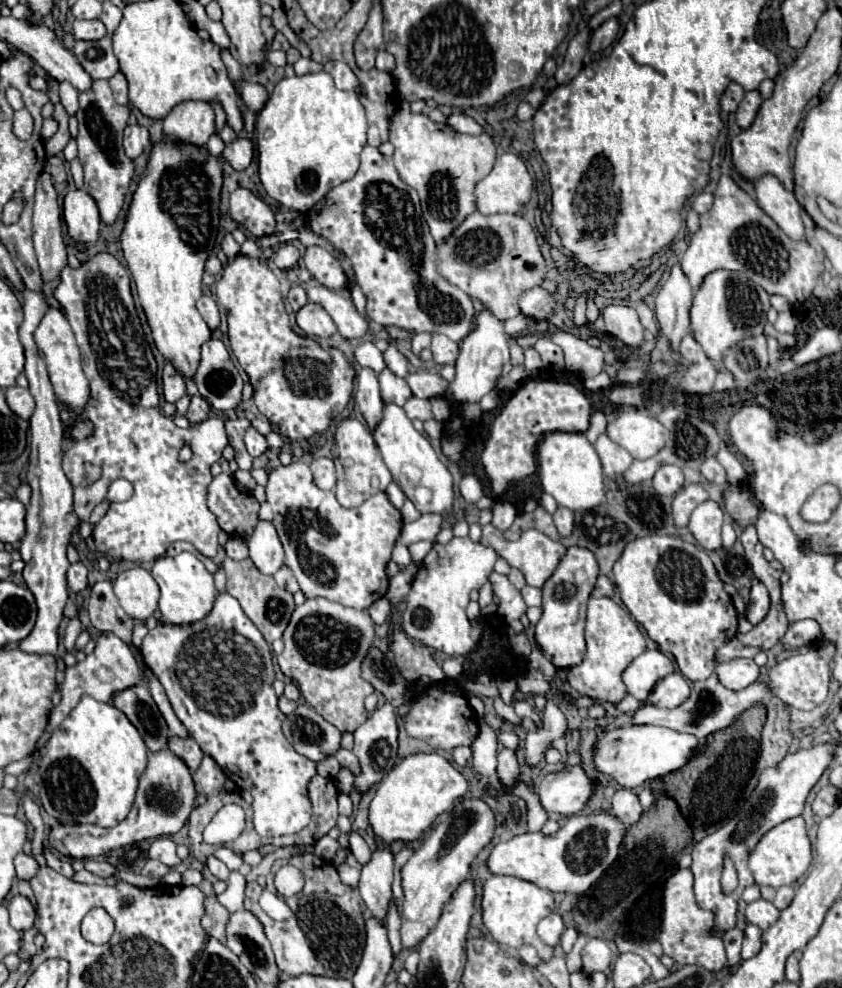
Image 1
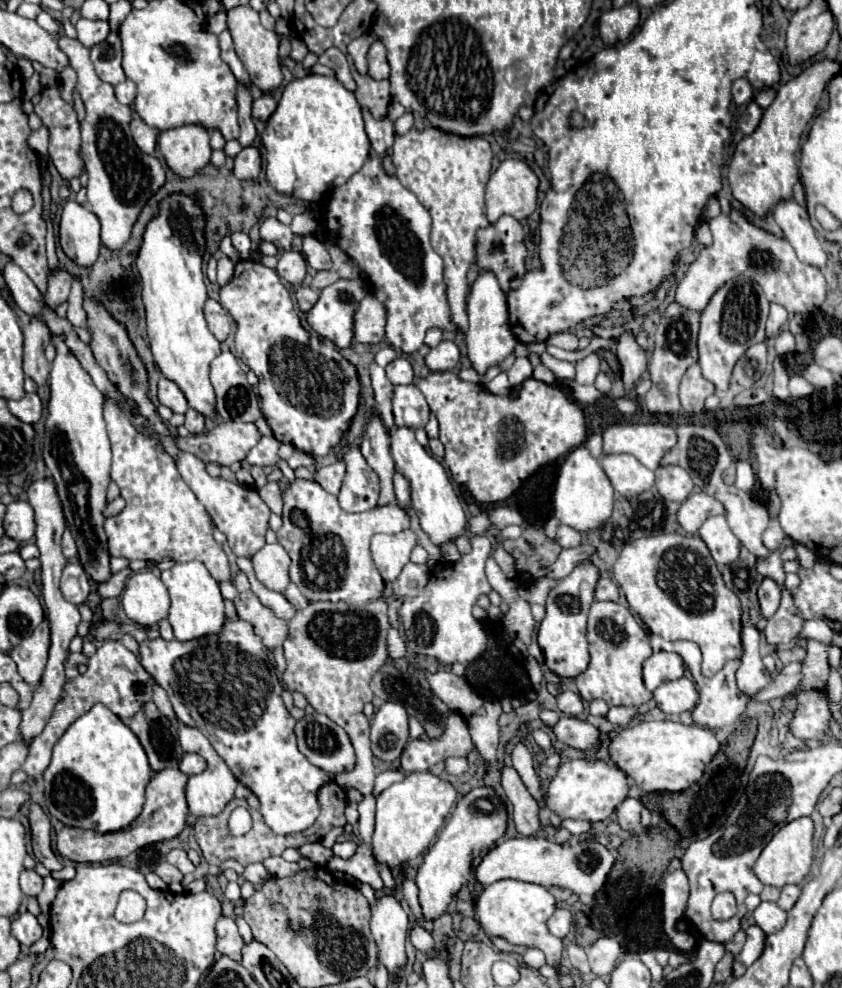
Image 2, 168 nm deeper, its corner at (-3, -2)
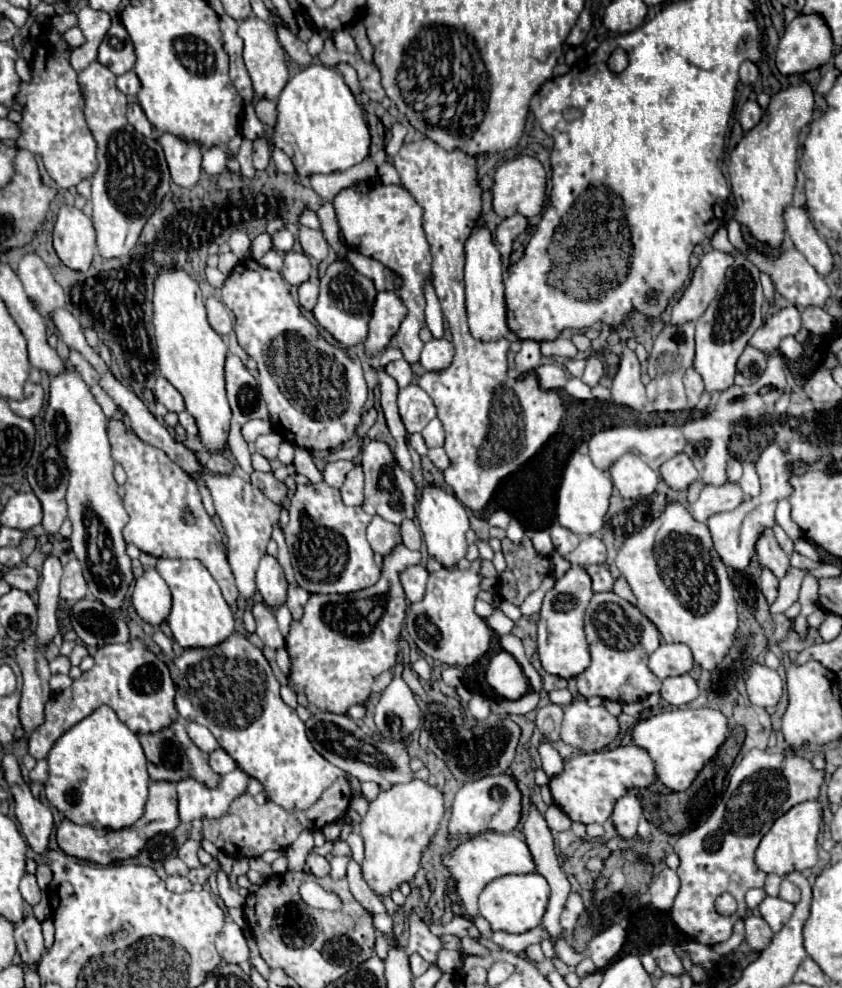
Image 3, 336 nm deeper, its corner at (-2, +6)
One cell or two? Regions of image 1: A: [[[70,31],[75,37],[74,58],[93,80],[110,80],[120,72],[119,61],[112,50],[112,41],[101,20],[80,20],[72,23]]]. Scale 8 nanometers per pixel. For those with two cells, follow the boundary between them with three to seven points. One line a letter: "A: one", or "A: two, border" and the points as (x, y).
A: two, border (106, 35), (99, 39), (76, 40)

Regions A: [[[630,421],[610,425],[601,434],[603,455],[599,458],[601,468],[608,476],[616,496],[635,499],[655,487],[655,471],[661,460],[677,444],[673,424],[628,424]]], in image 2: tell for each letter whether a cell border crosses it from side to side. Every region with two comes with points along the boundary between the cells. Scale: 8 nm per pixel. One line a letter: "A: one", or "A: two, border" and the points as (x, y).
A: two, border (603, 455), (623, 452), (631, 453), (646, 467), (654, 471)

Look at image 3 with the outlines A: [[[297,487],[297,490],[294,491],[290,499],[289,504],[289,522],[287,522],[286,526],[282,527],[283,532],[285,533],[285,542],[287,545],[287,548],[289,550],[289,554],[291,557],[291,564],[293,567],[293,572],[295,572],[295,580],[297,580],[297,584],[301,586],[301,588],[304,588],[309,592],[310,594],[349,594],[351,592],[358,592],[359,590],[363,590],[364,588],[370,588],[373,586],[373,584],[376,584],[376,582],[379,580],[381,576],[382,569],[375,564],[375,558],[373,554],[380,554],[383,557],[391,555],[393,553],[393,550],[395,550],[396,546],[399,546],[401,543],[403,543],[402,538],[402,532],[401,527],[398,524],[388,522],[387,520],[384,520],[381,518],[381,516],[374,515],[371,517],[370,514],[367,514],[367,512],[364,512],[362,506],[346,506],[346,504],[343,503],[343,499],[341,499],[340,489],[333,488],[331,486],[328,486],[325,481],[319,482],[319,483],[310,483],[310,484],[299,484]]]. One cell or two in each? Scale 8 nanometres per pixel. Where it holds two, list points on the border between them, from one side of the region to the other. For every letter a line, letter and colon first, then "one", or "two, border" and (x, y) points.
A: two, border (372, 517), (366, 525), (365, 537), (374, 552)

